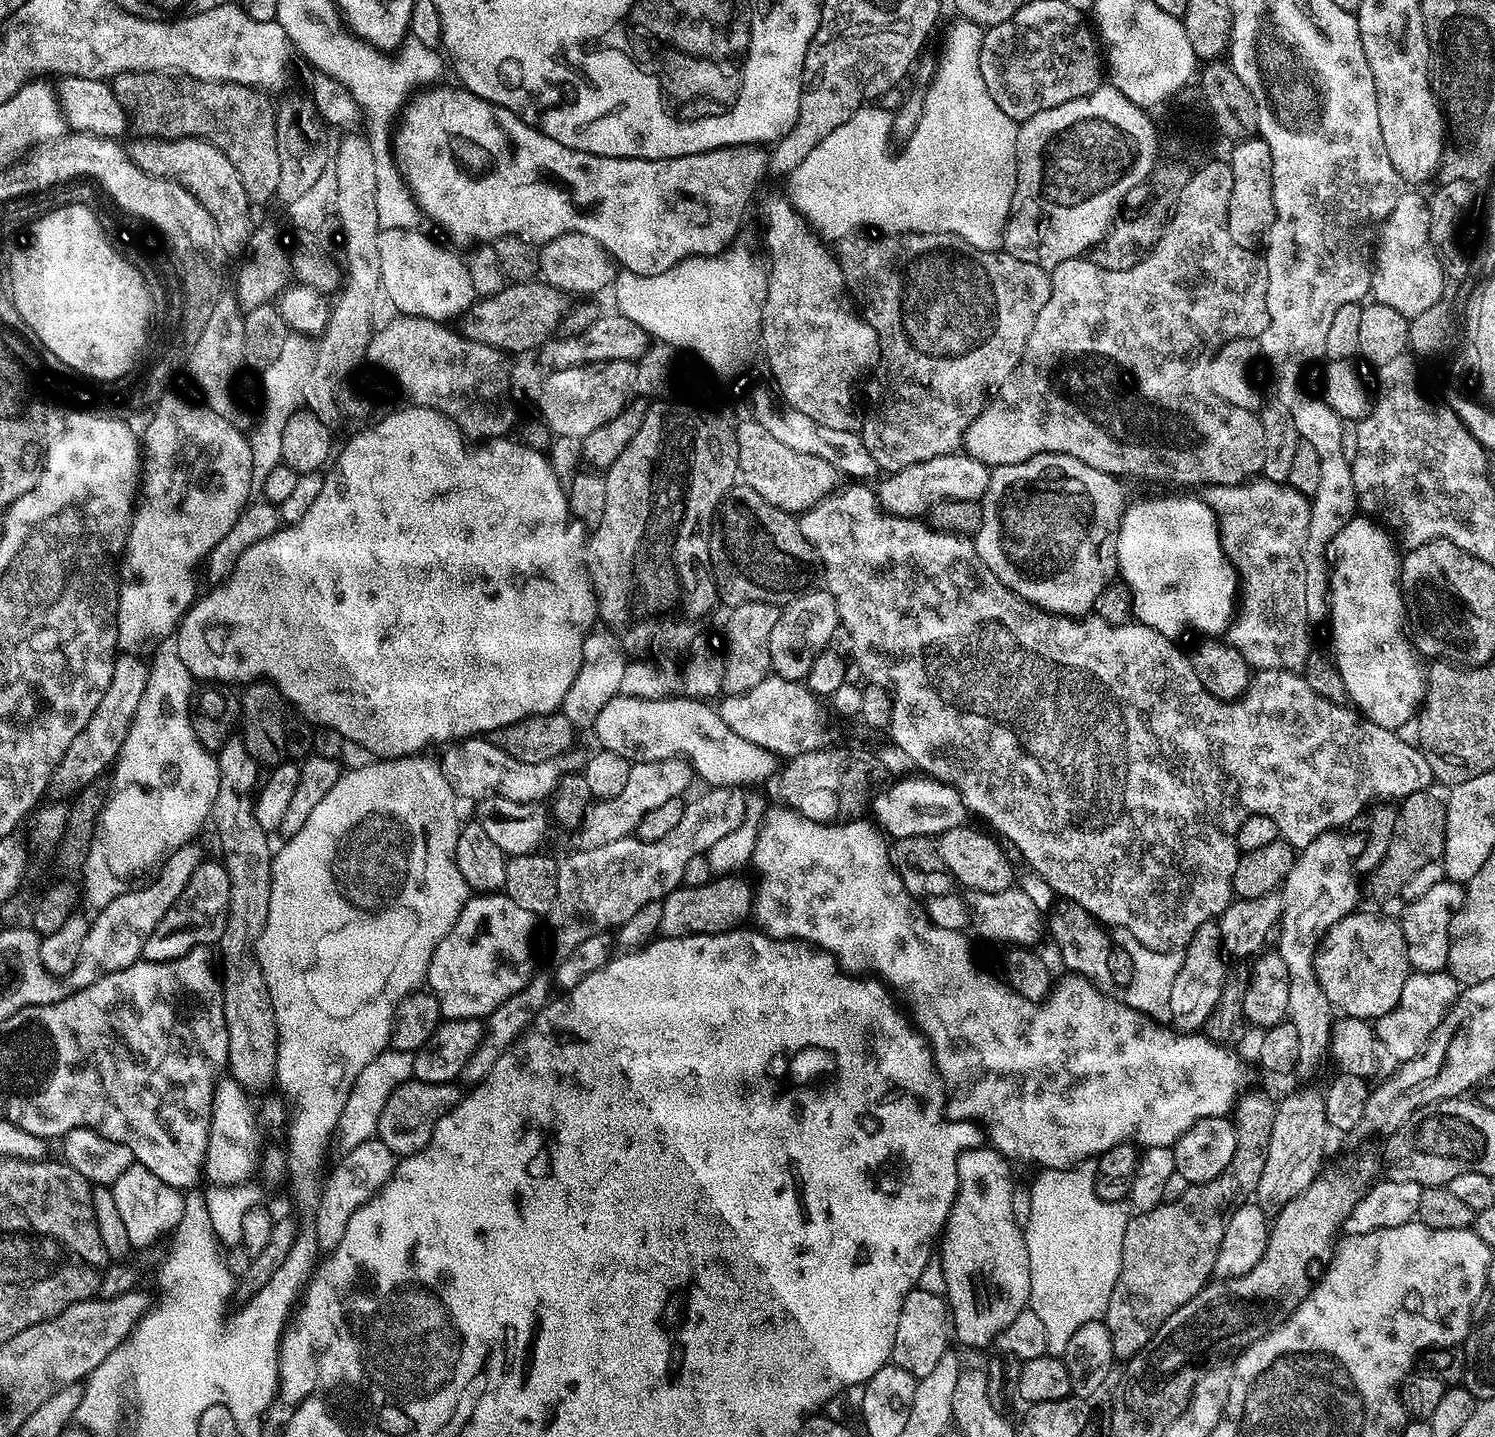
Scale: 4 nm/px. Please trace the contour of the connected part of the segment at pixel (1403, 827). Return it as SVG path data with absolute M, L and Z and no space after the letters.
M1421 790L1404 797L1399 801L1398 811L1396 813L1396 837L1392 845L1386 850L1382 862L1372 872L1367 873L1366 880L1368 884L1377 892L1378 895L1395 897L1400 891L1400 887L1414 874L1414 870L1422 870L1426 862L1440 860L1444 855L1444 806L1445 801L1440 800L1432 793L1432 790Z

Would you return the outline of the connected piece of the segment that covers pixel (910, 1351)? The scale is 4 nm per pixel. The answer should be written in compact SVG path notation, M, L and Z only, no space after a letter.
M915 1287L910 1294L906 1294L902 1302L902 1314L898 1314L898 1330L894 1333L891 1363L897 1364L899 1368L917 1378L925 1376L930 1374L930 1370L934 1370L935 1364L942 1359L942 1354L949 1352L951 1344L948 1343L953 1343L953 1340L954 1333L947 1299L944 1296L926 1294L926 1290Z

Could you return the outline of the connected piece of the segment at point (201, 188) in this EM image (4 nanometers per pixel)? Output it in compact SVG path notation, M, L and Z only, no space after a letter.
M136 138L133 144L127 145L128 156L140 168L145 168L152 176L165 176L168 180L178 182L210 213L216 223L216 240L223 243L228 258L234 258L248 247L254 221L252 211L254 205L248 199L246 186L242 186L242 178L238 178L238 170L209 140L185 138L183 140L162 140L159 138Z

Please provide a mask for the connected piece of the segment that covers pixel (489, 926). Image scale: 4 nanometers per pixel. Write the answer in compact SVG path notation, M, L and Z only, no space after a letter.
M476 894L464 903L464 909L454 926L438 942L428 964L427 987L440 1003L440 1015L444 1020L479 1020L489 1012L498 1010L506 998L519 988L528 985L534 974L528 959L532 956L532 931L536 928L537 917L530 910L522 910L518 902L503 894Z

